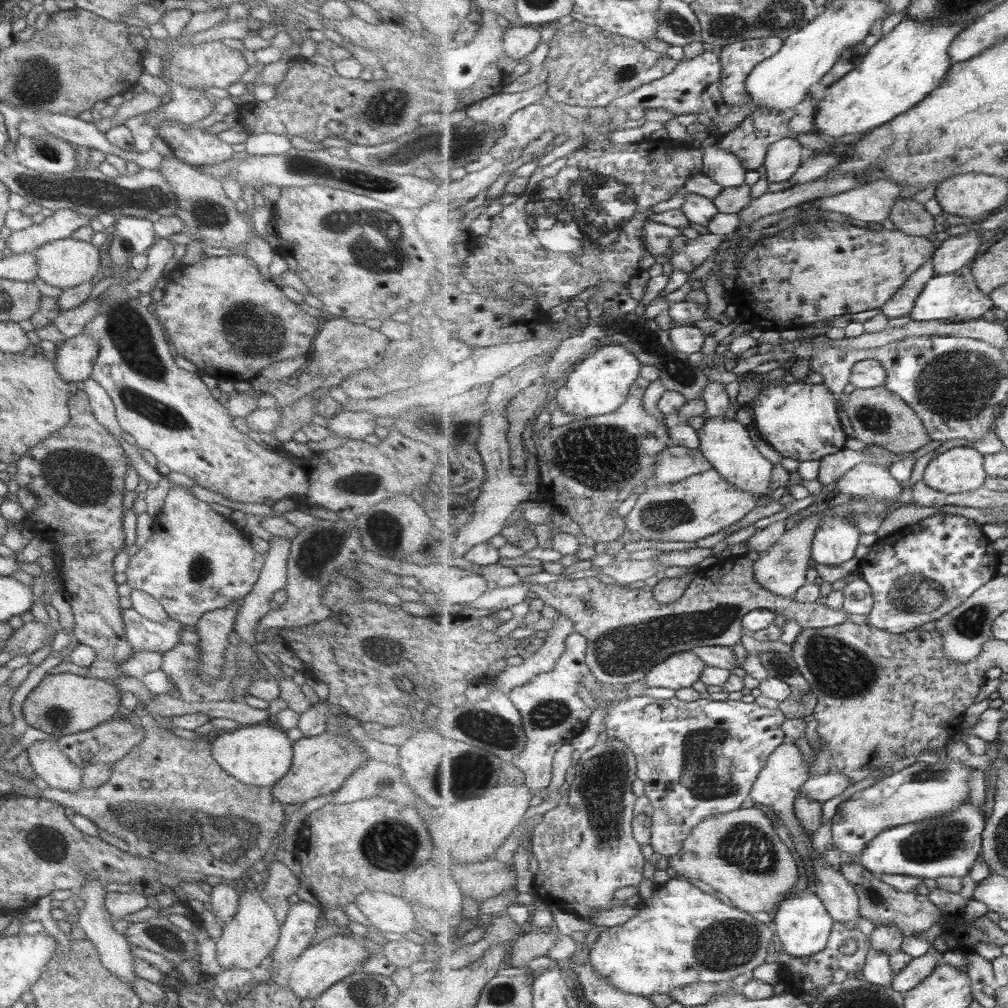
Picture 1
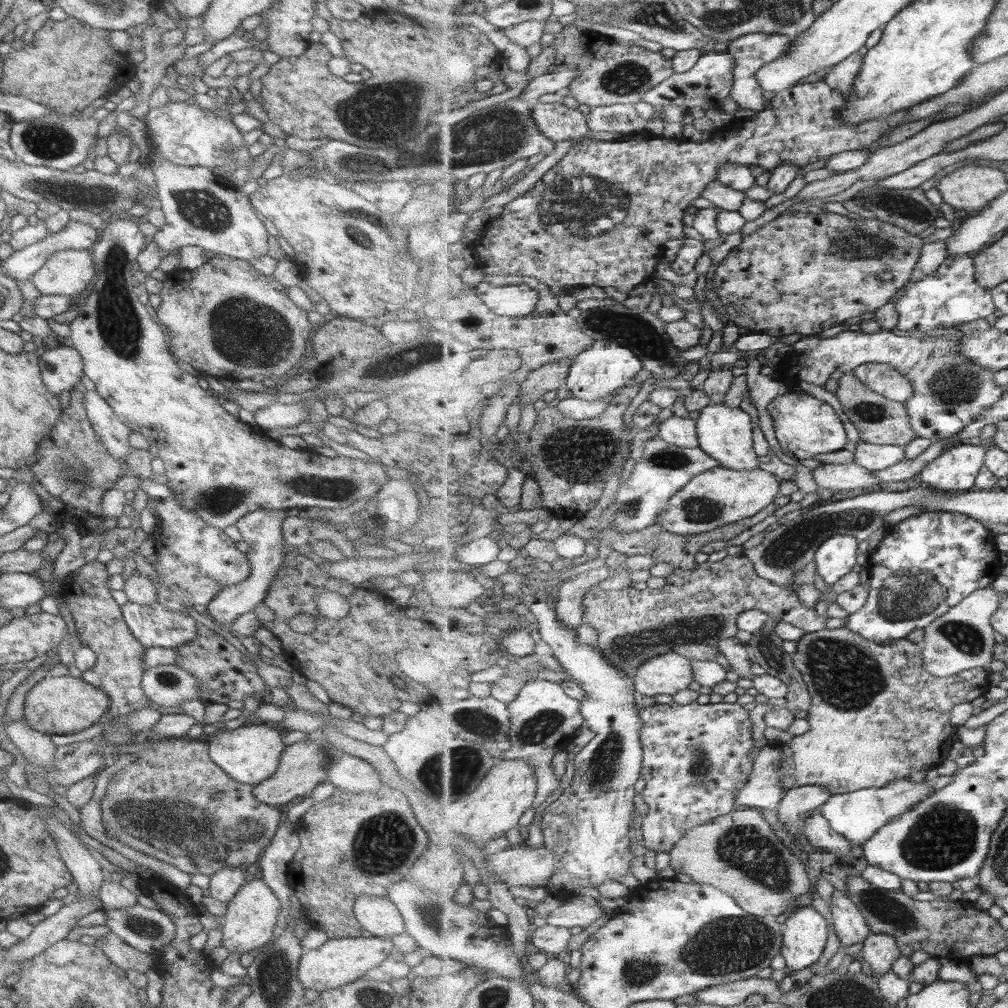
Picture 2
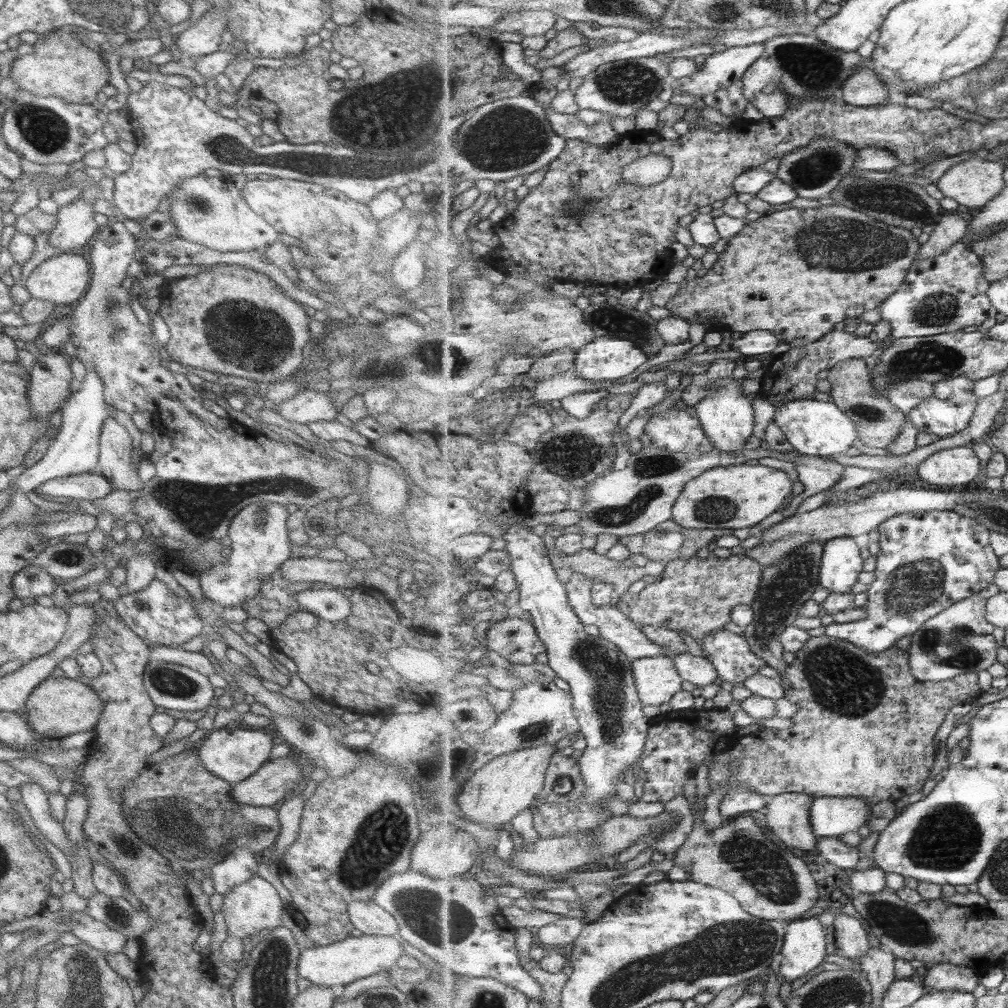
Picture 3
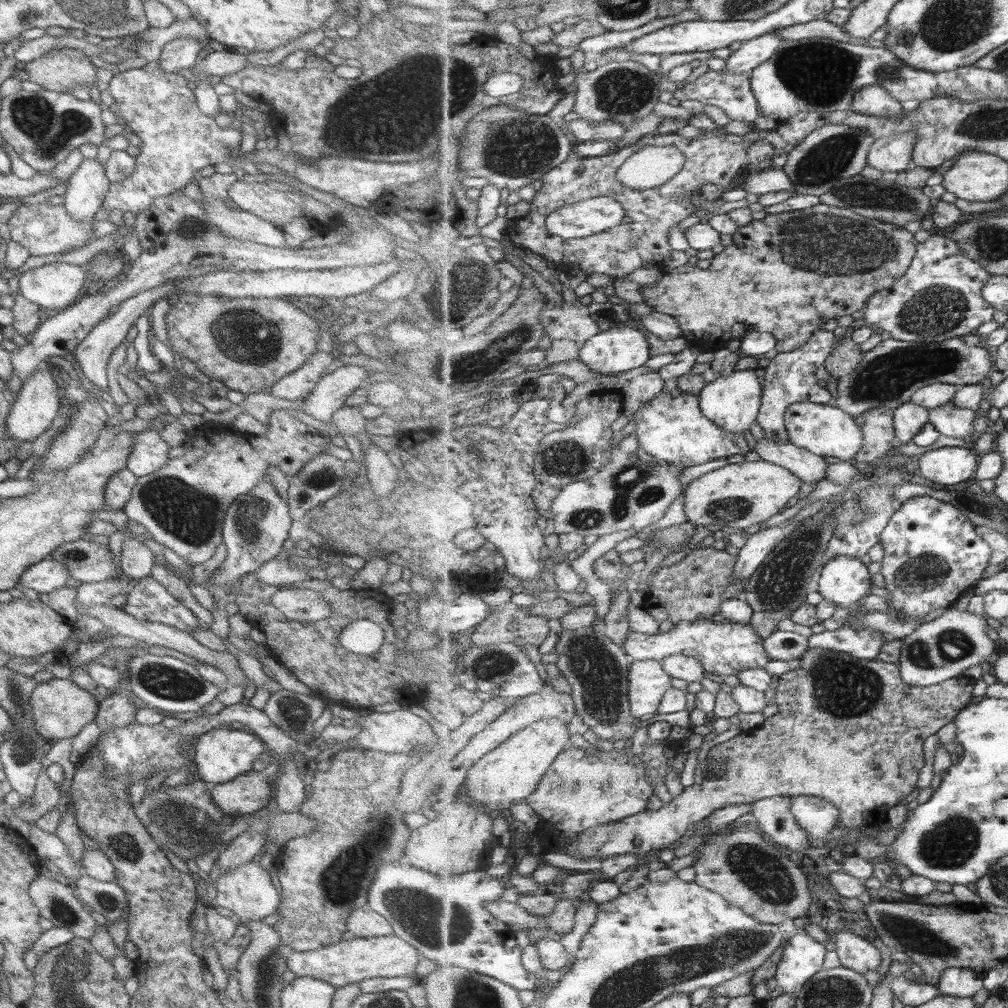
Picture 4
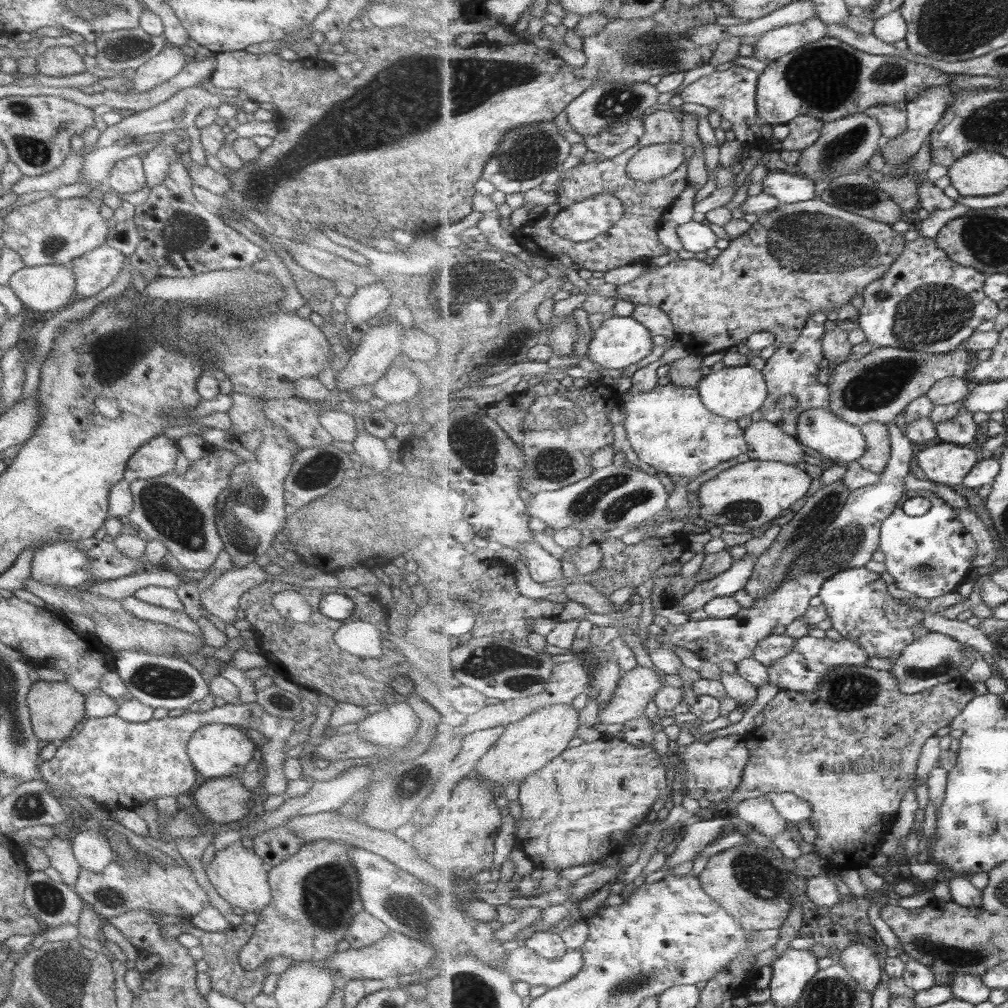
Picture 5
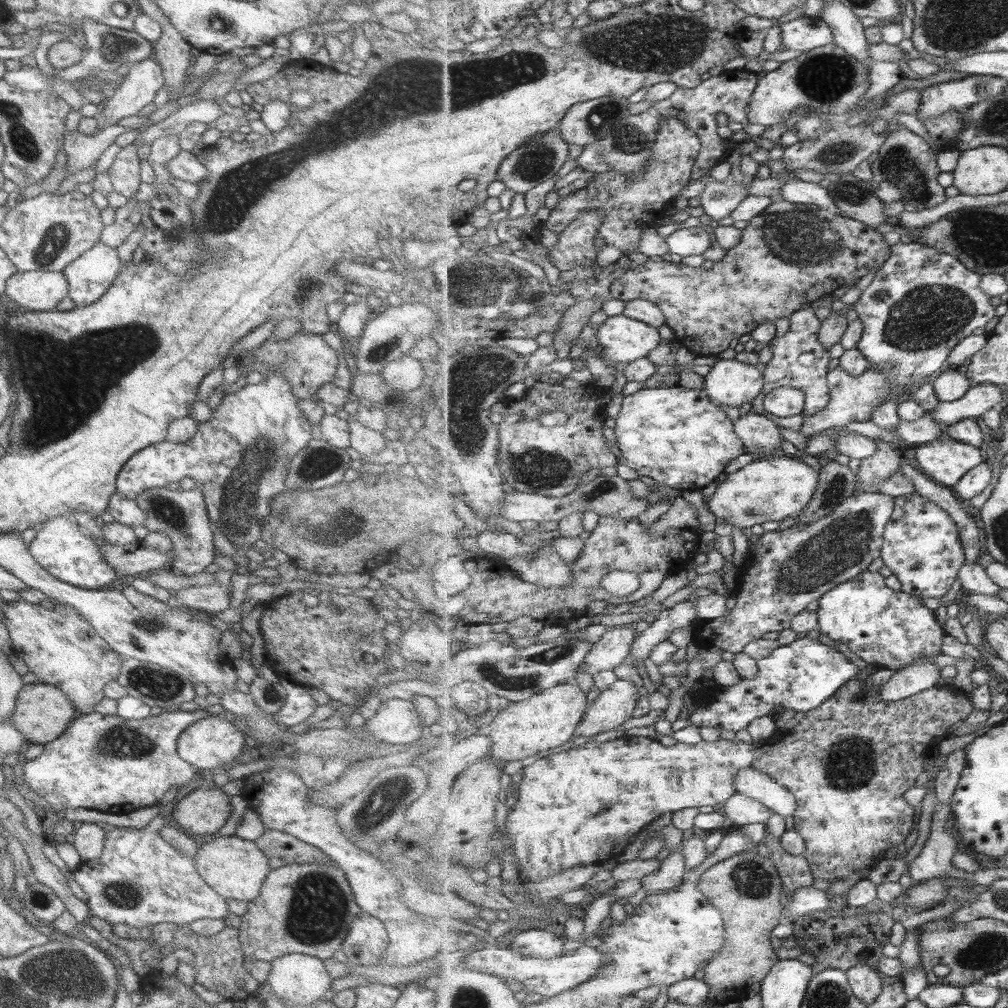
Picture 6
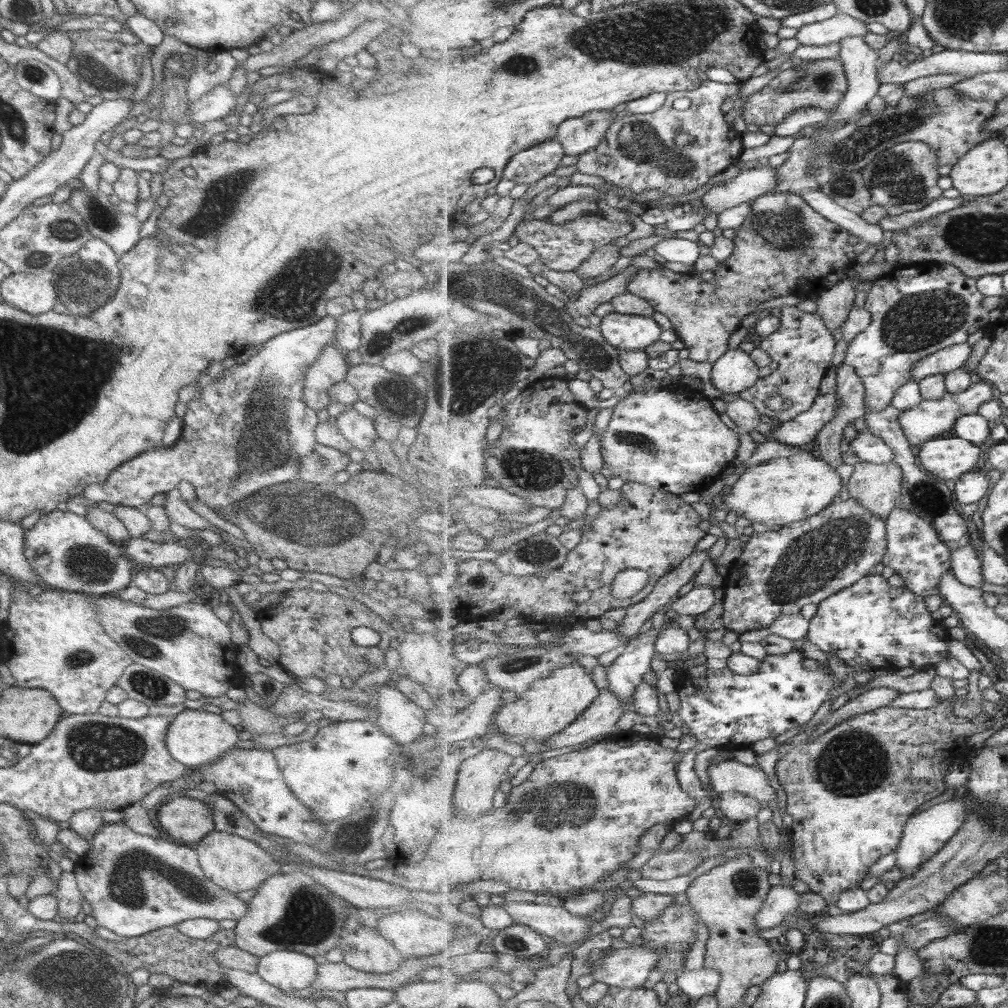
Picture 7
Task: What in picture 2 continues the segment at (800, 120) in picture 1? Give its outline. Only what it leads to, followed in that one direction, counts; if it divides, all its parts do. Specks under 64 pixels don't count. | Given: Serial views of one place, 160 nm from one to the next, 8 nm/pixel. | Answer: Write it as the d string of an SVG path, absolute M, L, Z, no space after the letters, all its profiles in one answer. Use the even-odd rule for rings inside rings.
M812 79L775 93L770 107L756 111L752 117L745 119L744 128L719 130L704 142L670 139L644 132L613 141L584 138L551 167L531 190L503 207L483 231L470 257L473 264L481 268L486 279L491 274L535 276L550 286L555 295L562 290L569 293L572 289L585 286L612 286L620 292L631 292L635 286L655 276L655 266L662 258L662 246L667 240L685 239L685 224L681 218L691 206L691 200L702 196L707 185L718 179L722 164L736 162L772 170L781 166L782 162L802 167L817 158L861 151L876 145L883 134L901 125L910 111L896 112L863 125L845 125L839 119L839 111L846 102L844 94L832 89L824 80Z

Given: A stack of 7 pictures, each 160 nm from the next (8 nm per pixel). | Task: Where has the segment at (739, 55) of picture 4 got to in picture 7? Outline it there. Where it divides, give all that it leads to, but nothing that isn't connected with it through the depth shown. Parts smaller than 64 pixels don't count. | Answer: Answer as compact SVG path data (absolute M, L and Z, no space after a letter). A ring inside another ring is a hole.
M837 11L829 19L803 25L795 36L803 46L827 46L833 42L840 43L847 37L864 37L868 32L867 22Z

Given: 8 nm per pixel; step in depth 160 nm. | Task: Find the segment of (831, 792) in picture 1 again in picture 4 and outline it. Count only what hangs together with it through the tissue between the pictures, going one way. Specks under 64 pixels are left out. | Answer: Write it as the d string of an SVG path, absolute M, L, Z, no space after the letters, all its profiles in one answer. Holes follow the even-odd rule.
M774 796L755 802L751 814L776 846L802 854L811 848L808 833L791 812L791 797Z

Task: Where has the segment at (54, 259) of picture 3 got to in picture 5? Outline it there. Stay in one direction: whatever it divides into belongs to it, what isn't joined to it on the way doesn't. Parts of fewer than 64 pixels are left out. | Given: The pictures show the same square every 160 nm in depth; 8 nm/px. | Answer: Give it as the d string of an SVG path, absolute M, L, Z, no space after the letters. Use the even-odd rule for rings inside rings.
M58 264L24 266L11 274L7 285L32 312L56 313L74 298L74 274Z

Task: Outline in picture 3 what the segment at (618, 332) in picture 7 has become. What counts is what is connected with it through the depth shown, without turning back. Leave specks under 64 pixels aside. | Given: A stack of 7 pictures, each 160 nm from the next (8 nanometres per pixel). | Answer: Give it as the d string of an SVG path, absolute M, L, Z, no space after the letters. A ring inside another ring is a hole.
M598 337L576 352L574 370L593 383L613 382L633 374L649 360L633 341L620 337Z

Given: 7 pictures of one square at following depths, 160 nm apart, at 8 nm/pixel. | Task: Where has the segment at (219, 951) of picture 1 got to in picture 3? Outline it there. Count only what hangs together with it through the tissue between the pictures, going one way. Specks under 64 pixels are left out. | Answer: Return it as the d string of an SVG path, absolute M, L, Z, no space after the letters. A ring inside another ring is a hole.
M254 875L247 881L231 887L227 894L222 895L220 913L223 915L225 929L227 930L226 935L231 935L231 938L243 941L243 939L255 935L263 929L271 930L281 926L279 916L281 916L281 911L286 908L286 904L279 899L273 886L263 878Z

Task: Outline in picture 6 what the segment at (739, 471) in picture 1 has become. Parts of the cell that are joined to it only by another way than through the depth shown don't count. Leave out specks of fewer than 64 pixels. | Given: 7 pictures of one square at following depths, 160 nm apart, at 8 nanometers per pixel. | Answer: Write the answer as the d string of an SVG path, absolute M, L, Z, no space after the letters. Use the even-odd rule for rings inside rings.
M718 360L704 376L705 388L714 404L740 407L752 403L765 387L763 371L757 366L737 361Z

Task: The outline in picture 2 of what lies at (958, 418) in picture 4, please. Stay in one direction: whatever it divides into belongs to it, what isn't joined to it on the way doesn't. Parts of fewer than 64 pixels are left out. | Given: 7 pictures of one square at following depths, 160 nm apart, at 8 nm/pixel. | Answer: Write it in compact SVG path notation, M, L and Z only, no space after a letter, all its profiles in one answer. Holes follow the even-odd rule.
M847 330L828 339L819 335L802 337L794 343L791 351L776 359L772 377L794 389L800 382L823 388L837 370L845 374L869 362L886 363L915 385L915 394L906 402L906 407L918 436L941 442L963 432L967 424L983 416L985 410L994 406L1005 394L1003 386L995 382L994 370L971 364L969 358L957 350L959 343L961 338L956 332L928 337L927 334L904 334L896 330L881 330L877 334Z

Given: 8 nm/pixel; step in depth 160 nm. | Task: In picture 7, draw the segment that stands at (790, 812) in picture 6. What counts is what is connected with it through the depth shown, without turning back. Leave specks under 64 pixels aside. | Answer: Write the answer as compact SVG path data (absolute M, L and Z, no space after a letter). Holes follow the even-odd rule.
M733 759L717 764L710 763L708 773L711 786L718 794L737 792L766 803L779 800L769 776L759 767Z

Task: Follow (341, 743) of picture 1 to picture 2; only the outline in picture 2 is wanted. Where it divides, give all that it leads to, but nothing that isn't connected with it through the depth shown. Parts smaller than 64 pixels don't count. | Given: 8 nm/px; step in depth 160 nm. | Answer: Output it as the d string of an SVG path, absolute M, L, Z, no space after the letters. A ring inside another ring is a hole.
M294 742L284 747L275 772L269 778L255 784L251 794L257 802L271 807L286 808L293 799L301 800L309 797L313 788L326 780L327 765L326 754L316 744Z

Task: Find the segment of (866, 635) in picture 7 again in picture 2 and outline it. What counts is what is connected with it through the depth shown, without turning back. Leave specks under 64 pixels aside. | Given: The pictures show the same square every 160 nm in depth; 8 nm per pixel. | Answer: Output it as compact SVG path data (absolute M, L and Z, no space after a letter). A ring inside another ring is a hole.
M835 536L823 541L814 560L822 582L835 584L853 570L859 558L858 541L849 536Z

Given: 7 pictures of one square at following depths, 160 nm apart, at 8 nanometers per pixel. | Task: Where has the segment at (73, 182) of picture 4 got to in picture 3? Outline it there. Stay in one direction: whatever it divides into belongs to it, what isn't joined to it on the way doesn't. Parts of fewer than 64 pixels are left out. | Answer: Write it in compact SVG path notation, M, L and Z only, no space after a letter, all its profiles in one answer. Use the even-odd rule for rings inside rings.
M81 195L71 203L58 207L55 214L56 223L48 234L47 242L59 252L84 246L97 230L93 221L95 214L92 203L85 203L80 197Z

